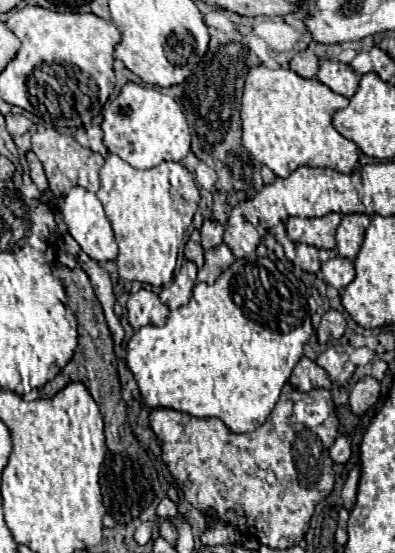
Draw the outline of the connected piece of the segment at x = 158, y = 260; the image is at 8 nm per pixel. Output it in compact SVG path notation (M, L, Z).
M110 154L100 168L98 200L114 228L118 258L118 274L124 280L136 280L162 288L174 277L178 244L200 202L194 176L180 162L162 162L150 170L136 170L120 156Z

